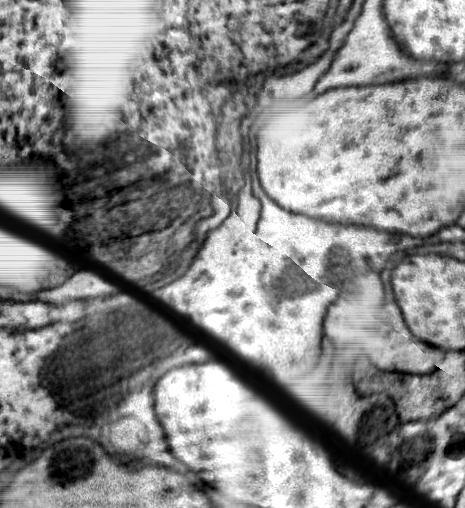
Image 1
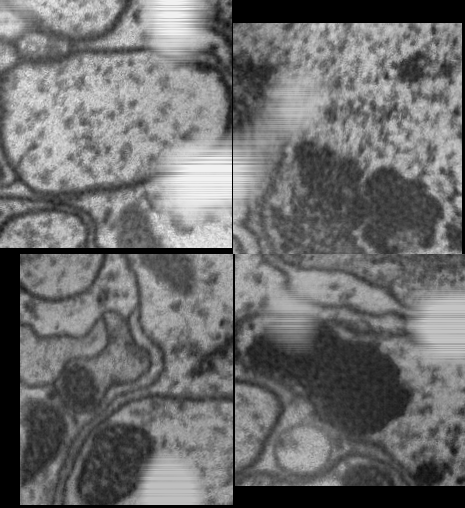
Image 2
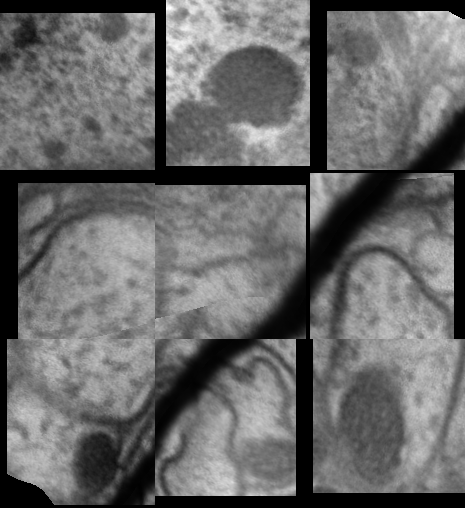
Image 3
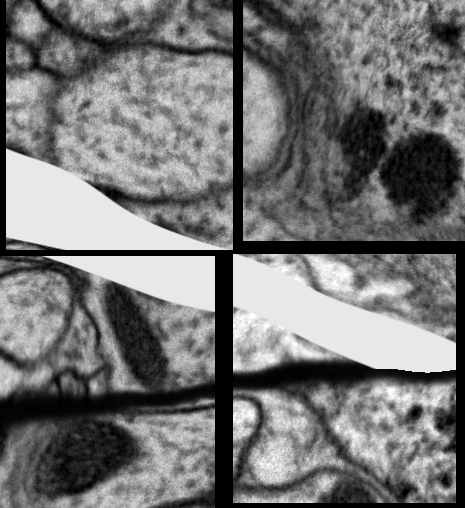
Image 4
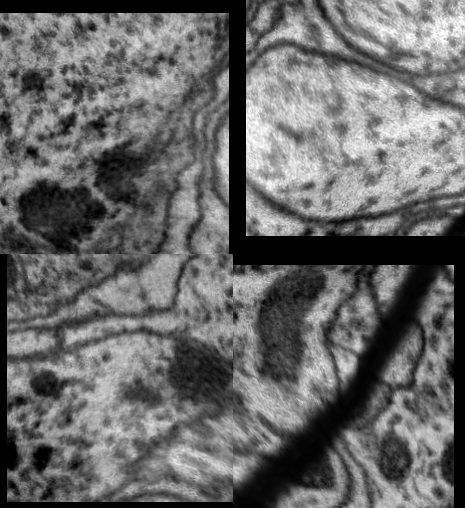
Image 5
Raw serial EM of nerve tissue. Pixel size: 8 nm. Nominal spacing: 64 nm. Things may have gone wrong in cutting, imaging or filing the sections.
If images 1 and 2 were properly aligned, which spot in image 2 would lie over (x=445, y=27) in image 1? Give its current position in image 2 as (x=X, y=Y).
(x=76, y=0)

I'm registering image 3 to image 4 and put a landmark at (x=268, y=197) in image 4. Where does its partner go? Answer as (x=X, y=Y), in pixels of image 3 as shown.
(x=197, y=251)

